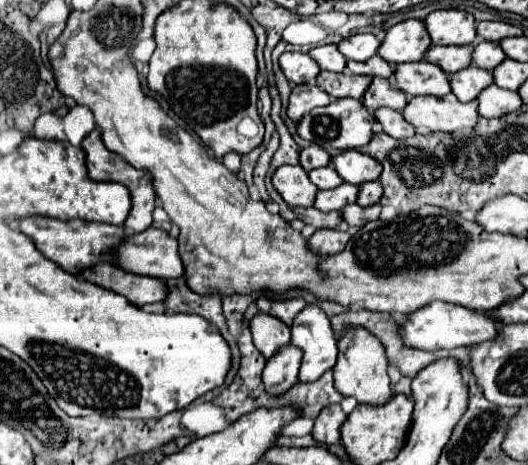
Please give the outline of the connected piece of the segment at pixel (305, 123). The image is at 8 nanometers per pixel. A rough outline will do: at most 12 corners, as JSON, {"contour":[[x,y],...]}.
{"contour":[[358,99],[316,107],[298,133],[324,149],[360,149],[376,117]]}

